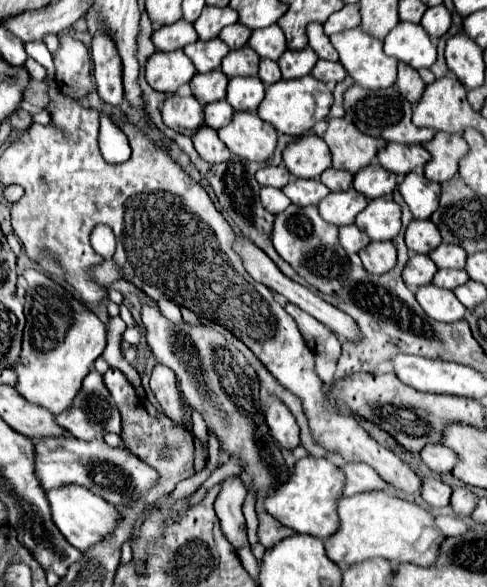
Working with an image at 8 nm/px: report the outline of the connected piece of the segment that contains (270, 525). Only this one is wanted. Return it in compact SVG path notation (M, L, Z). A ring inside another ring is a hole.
M258 512L258 542L268 548L276 542L284 540L286 536L292 536L294 532L290 528L284 528L276 518L272 518L268 512Z

